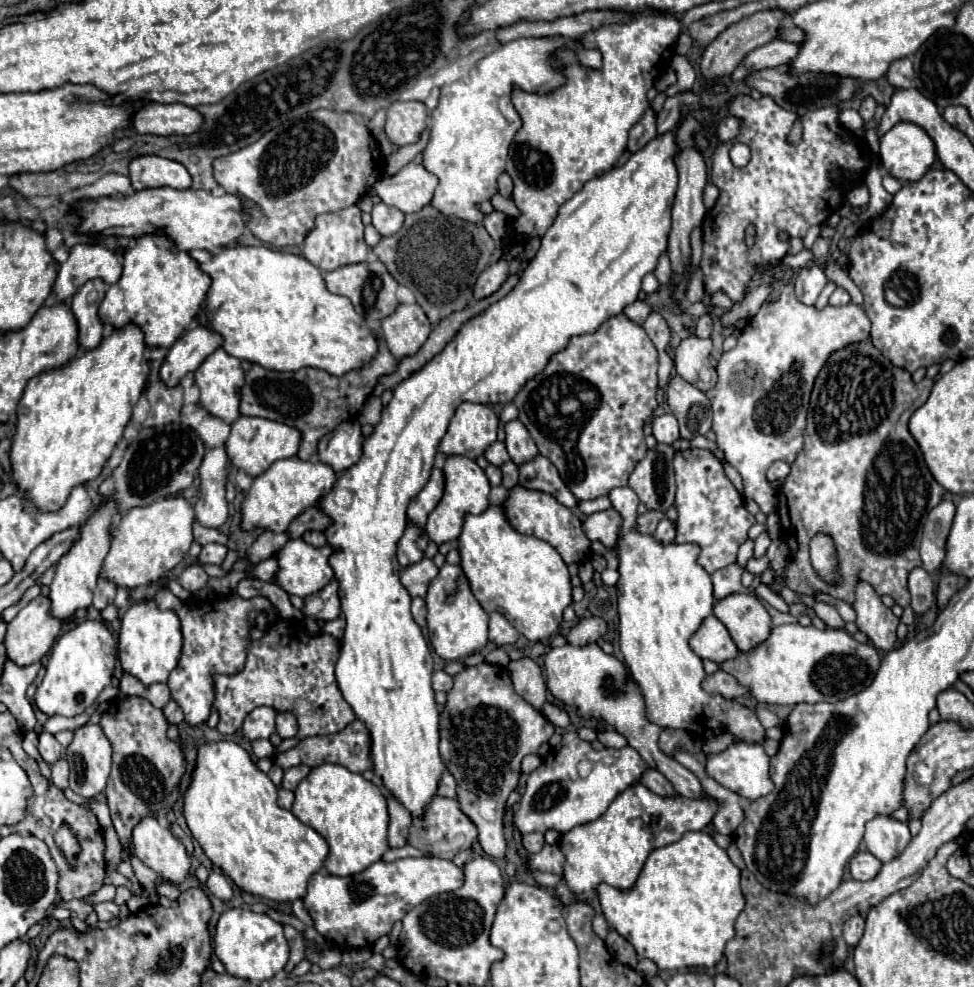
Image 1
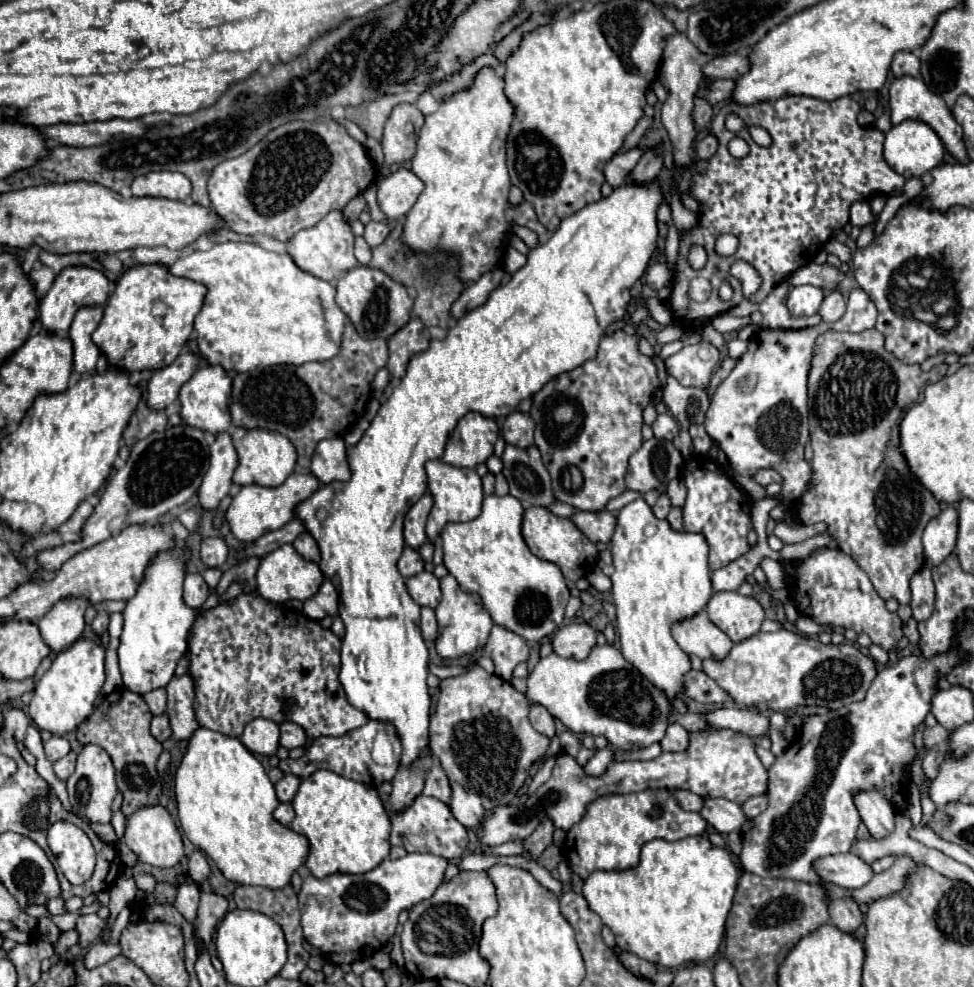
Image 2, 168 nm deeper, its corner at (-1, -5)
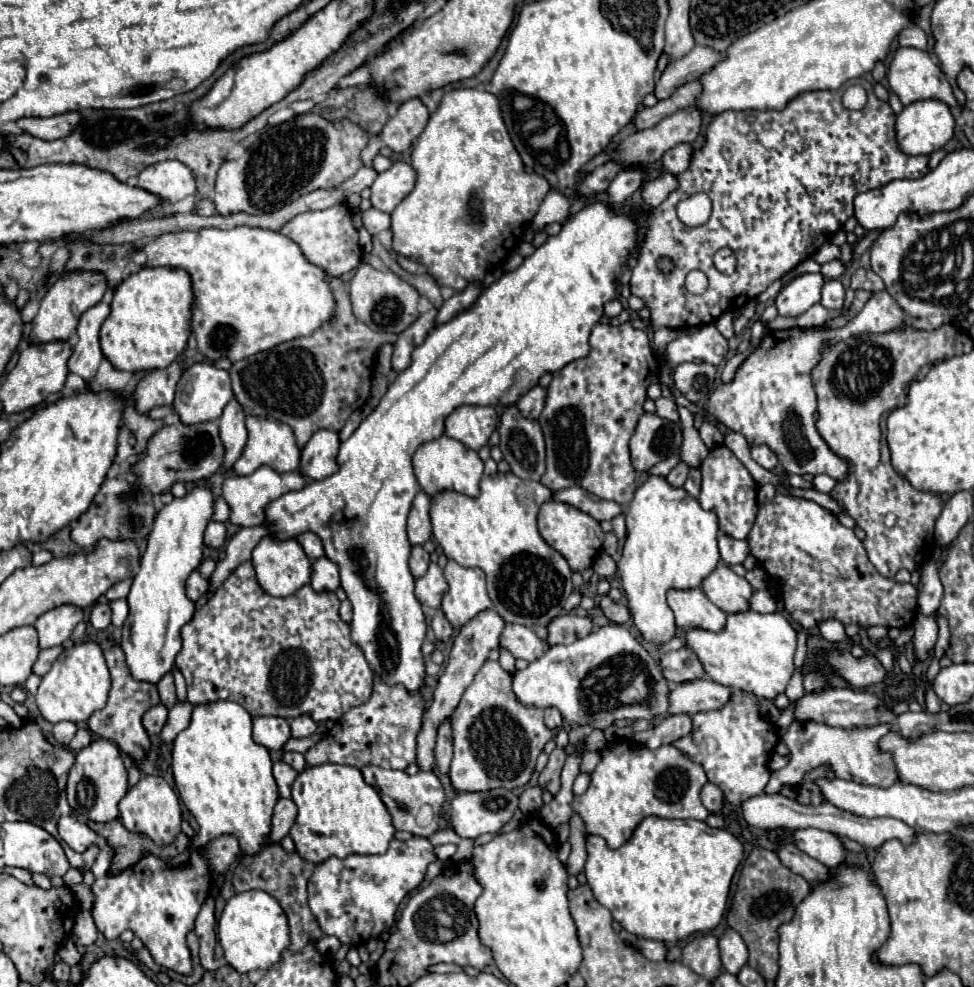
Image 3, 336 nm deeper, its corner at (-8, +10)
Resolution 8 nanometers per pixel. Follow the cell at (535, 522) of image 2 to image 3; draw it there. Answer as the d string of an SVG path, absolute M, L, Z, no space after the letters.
M549 500L541 506L539 510L539 532L543 536L543 540L553 546L569 564L569 568L573 572L583 572L587 568L593 566L599 550L601 550L601 544L603 544L603 530L599 526L597 520L593 520L589 514L569 506L569 504L563 504L563 502L555 502L555 500Z

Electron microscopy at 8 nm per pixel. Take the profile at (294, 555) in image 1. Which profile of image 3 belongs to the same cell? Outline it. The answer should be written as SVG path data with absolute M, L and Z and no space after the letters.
M271 536L263 538L255 550L253 550L253 556L251 556L251 564L255 568L255 576L257 576L257 582L261 584L263 592L267 592L269 596L277 596L277 598L283 598L283 596L291 596L293 592L297 592L301 586L305 586L309 580L311 580L311 560L305 556L303 548L299 546L297 540L283 540L283 542L277 542L273 540Z

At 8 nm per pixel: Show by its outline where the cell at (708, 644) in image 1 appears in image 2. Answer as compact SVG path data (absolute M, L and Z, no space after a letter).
M704 611L692 619L676 623L672 627L672 635L688 655L696 655L700 659L724 659L734 645Z

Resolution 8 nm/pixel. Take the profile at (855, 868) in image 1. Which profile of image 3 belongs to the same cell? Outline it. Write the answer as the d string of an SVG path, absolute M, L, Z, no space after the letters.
M801 828L793 830L791 840L799 850L803 850L805 854L809 854L811 858L819 860L829 868L845 862L845 848L839 842L839 838L831 832L819 828Z

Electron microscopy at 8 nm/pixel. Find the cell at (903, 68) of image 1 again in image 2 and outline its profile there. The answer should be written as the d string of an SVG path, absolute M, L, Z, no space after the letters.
M896 53L894 61L892 61L894 77L902 77L902 75L918 77L918 71L920 71L920 61L914 53Z

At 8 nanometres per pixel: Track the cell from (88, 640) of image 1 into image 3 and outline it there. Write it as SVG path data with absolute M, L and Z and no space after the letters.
M85 642L85 644L75 644L67 648L51 666L51 670L43 676L39 690L35 694L37 706L41 716L57 724L61 720L71 720L71 722L87 722L89 716L97 710L101 710L107 704L107 694L109 694L109 668L105 664L103 650L97 642Z

